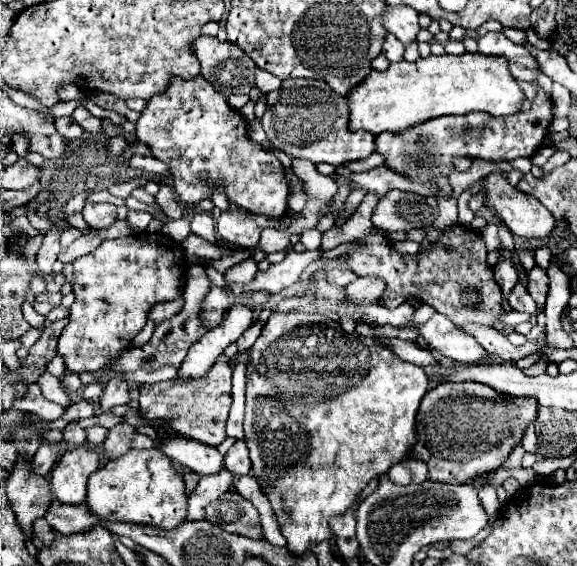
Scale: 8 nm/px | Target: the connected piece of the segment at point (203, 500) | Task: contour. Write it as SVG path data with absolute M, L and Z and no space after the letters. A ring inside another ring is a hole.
M222 470L218 474L212 476L202 476L196 490L188 496L188 510L186 510L186 522L196 522L196 520L204 520L204 508L218 500L218 496L222 496L228 488L234 486L234 480L230 476L228 470Z

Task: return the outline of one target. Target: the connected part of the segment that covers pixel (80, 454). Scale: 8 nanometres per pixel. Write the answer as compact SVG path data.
M74 448L64 452L50 474L54 496L64 504L80 504L86 498L86 480L100 468L100 452L96 448Z

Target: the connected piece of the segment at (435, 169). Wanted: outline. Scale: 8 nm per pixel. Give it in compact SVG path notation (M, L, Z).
M538 88L538 96L532 102L530 112L518 112L508 118L492 118L490 114L464 114L442 116L422 122L422 126L410 126L402 132L382 132L376 136L376 152L384 156L388 170L410 178L412 182L434 182L436 176L450 176L454 172L456 158L480 158L486 162L516 160L520 156L532 156L544 142L548 124L552 120L552 102Z

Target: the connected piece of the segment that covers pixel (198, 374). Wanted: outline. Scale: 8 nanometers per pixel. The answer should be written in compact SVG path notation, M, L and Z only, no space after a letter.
M236 304L226 314L220 326L208 330L198 342L194 342L194 346L186 354L186 362L182 362L182 366L178 368L176 380L194 380L194 378L202 378L204 374L208 374L208 370L218 360L218 356L232 342L236 342L244 334L244 330L252 326L252 322L254 320L252 320L250 308Z

